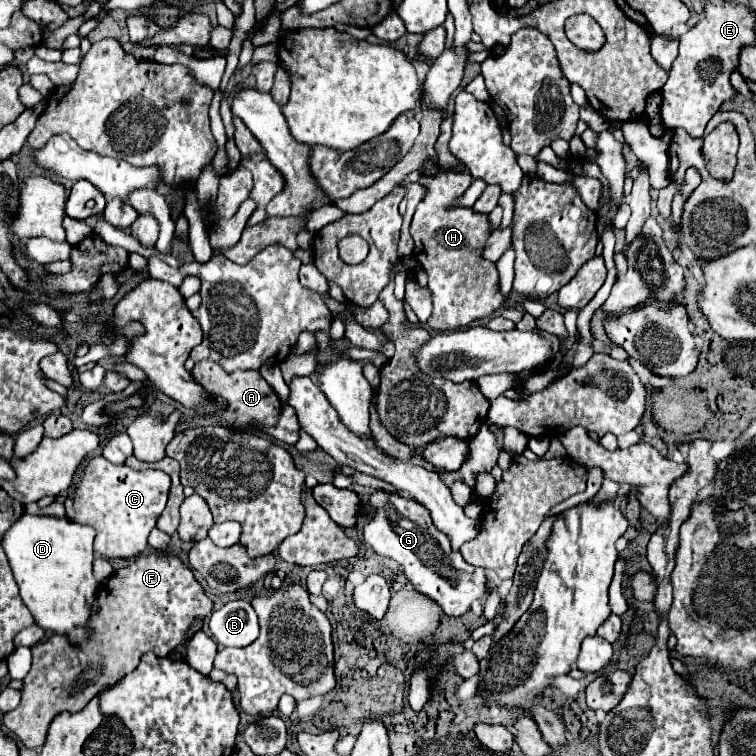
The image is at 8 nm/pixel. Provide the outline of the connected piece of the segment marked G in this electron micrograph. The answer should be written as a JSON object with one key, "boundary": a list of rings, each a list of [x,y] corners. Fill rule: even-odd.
{"boundary":[[[371,489],[367,509],[371,519],[363,527],[363,541],[371,545],[375,553],[395,559],[413,587],[437,601],[447,615],[461,617],[469,613],[471,601],[487,599],[487,569],[473,567],[461,557],[461,553],[451,551],[447,535],[433,525],[429,511],[419,501],[395,491]]]}

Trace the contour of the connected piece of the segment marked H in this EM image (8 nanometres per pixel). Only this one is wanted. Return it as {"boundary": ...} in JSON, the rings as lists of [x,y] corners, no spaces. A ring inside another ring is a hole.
{"boundary":[[[439,171],[435,177],[421,179],[427,187],[427,197],[417,205],[411,221],[411,237],[417,247],[417,259],[429,275],[433,293],[433,313],[427,323],[433,331],[457,331],[477,319],[491,317],[505,305],[505,295],[499,287],[499,273],[493,261],[483,257],[485,243],[493,233],[491,221],[485,213],[471,211],[471,207],[447,207],[463,197],[473,183],[469,171],[445,173]]]}

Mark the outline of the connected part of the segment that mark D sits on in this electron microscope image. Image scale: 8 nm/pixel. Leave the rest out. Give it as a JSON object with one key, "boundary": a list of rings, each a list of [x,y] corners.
{"boundary":[[[23,515],[3,537],[19,595],[33,613],[35,623],[45,631],[67,637],[73,645],[89,641],[95,633],[87,627],[99,591],[99,581],[93,575],[93,537],[95,529],[91,527],[37,515]]]}

